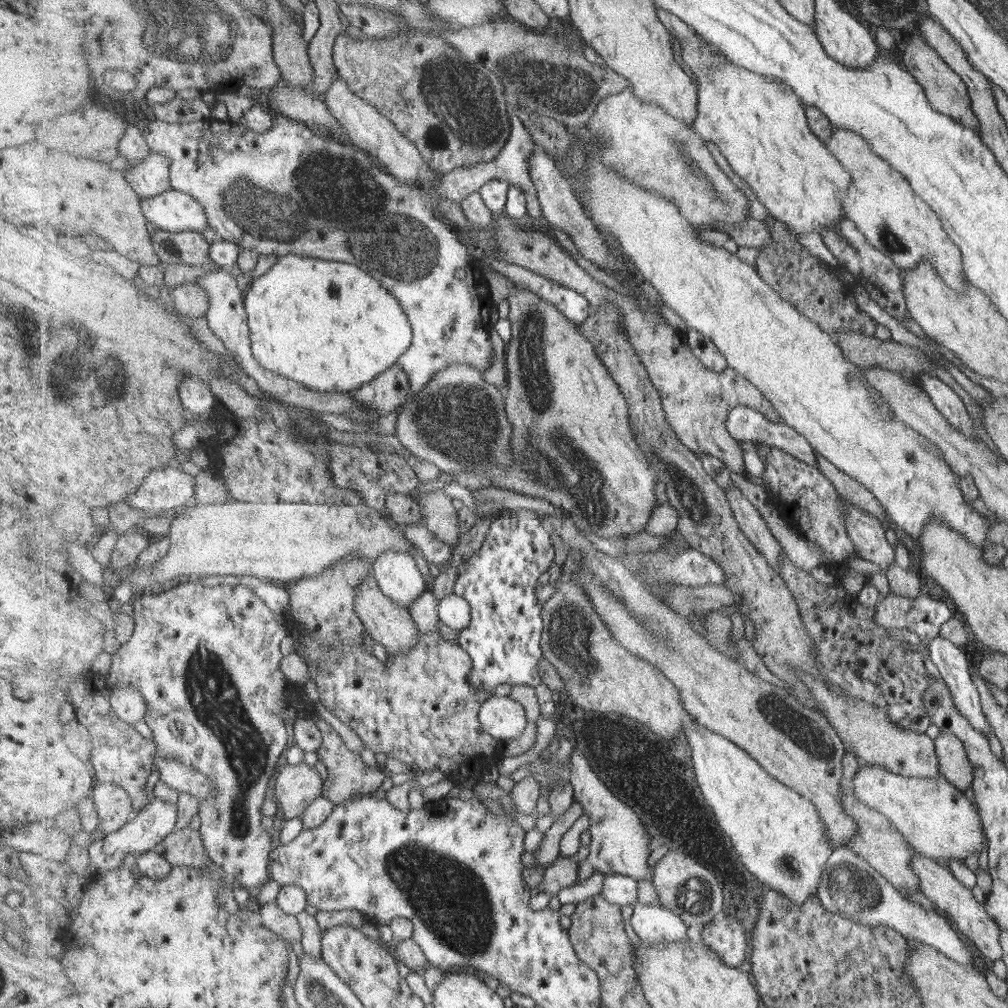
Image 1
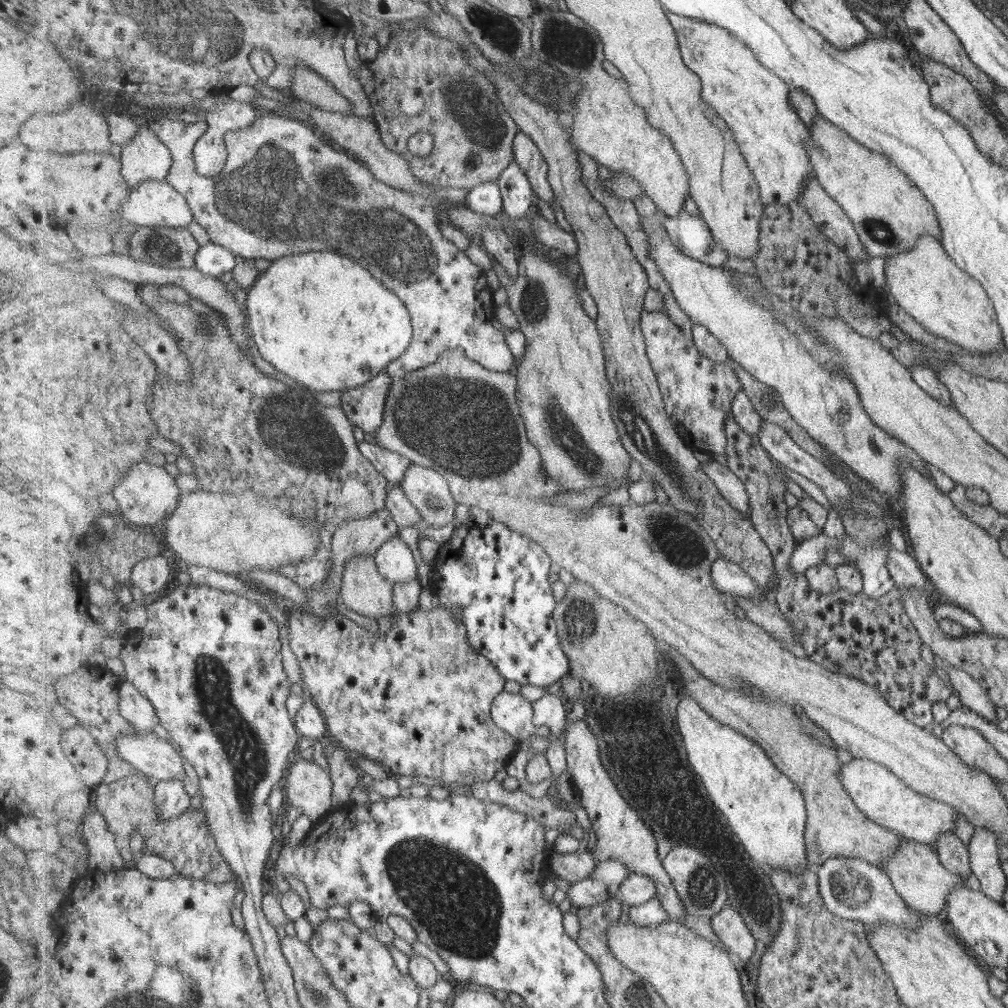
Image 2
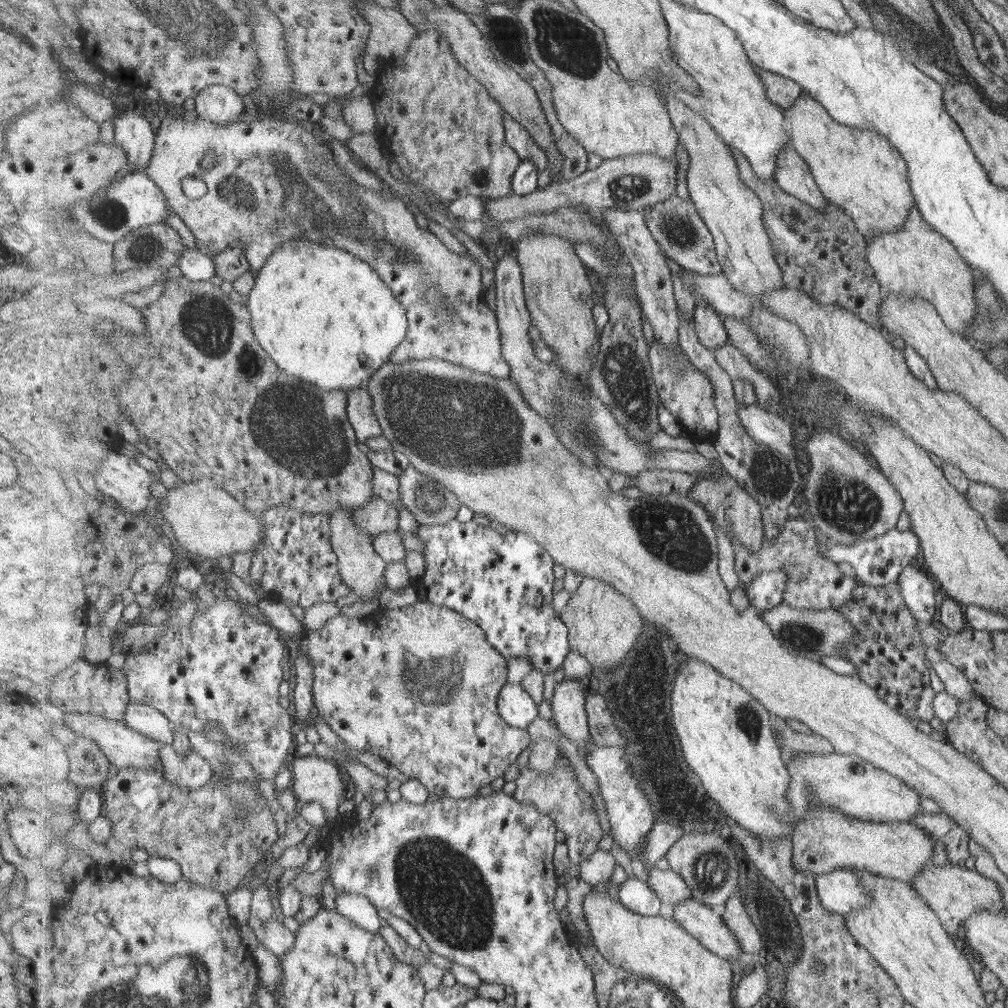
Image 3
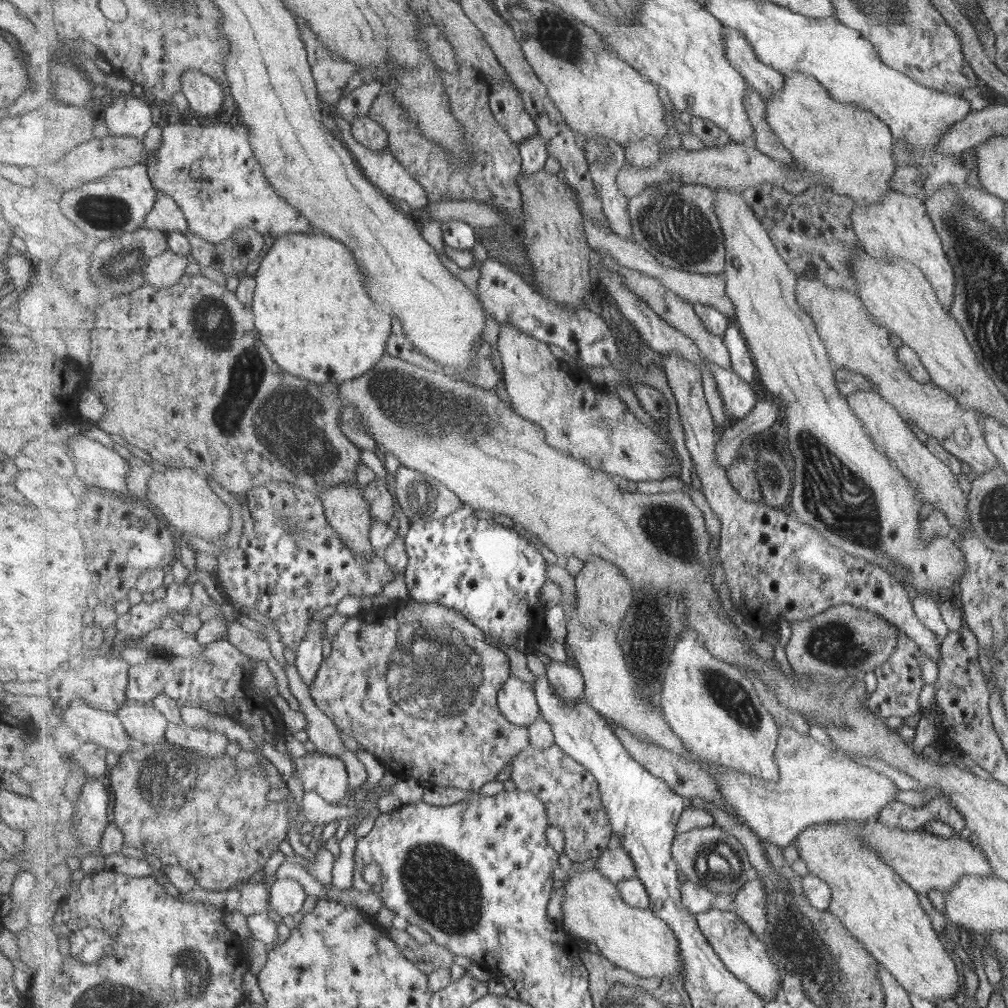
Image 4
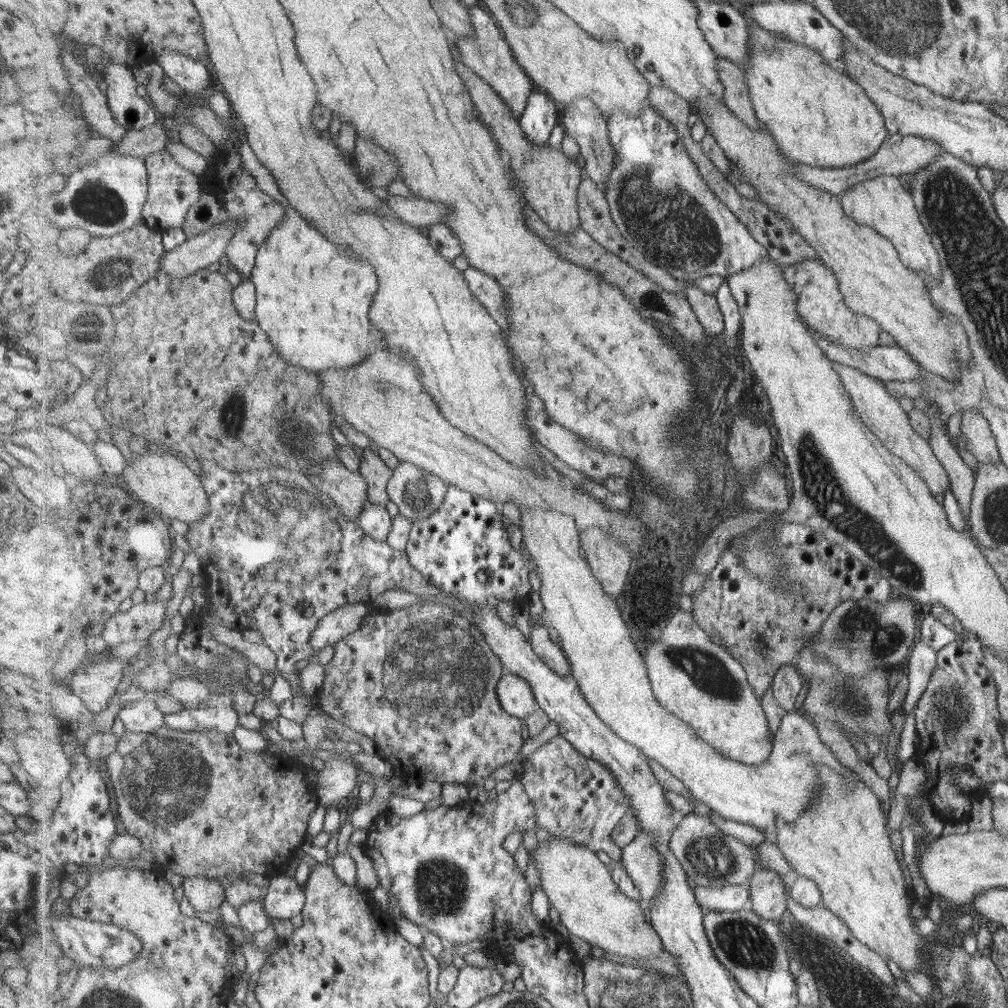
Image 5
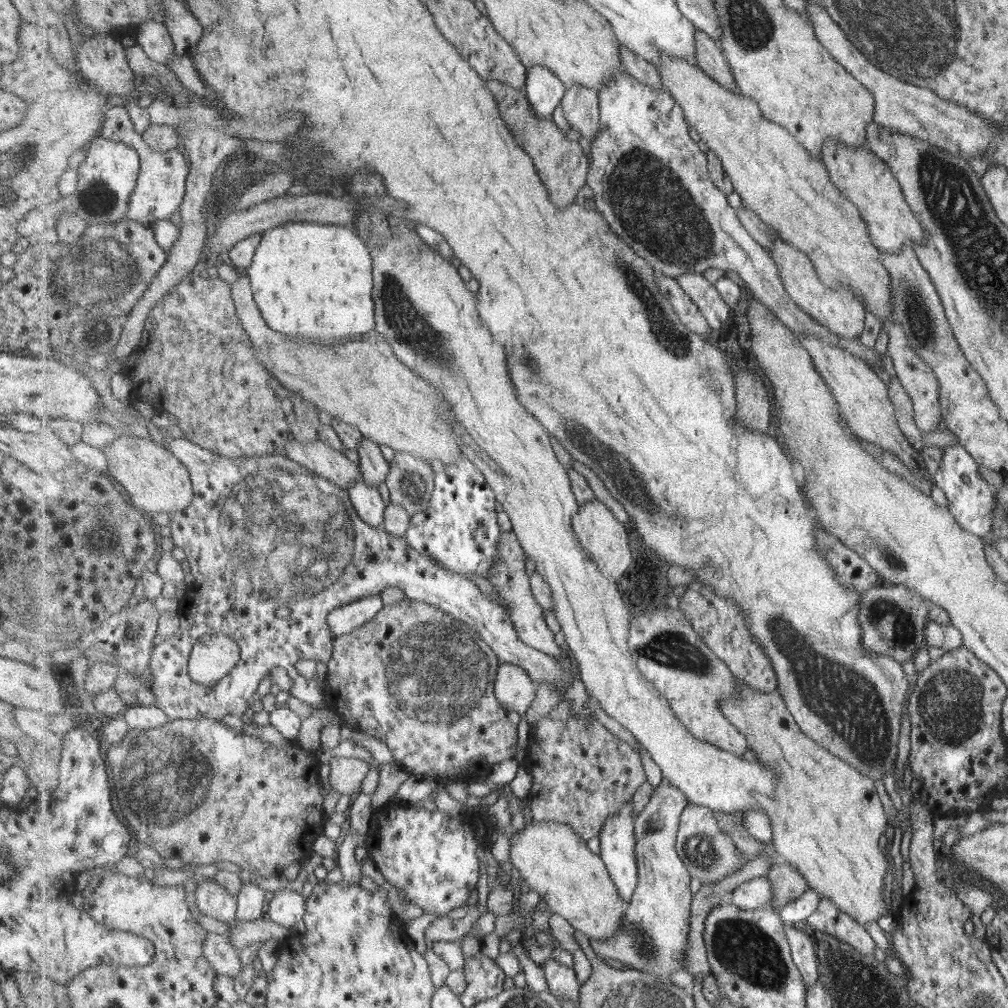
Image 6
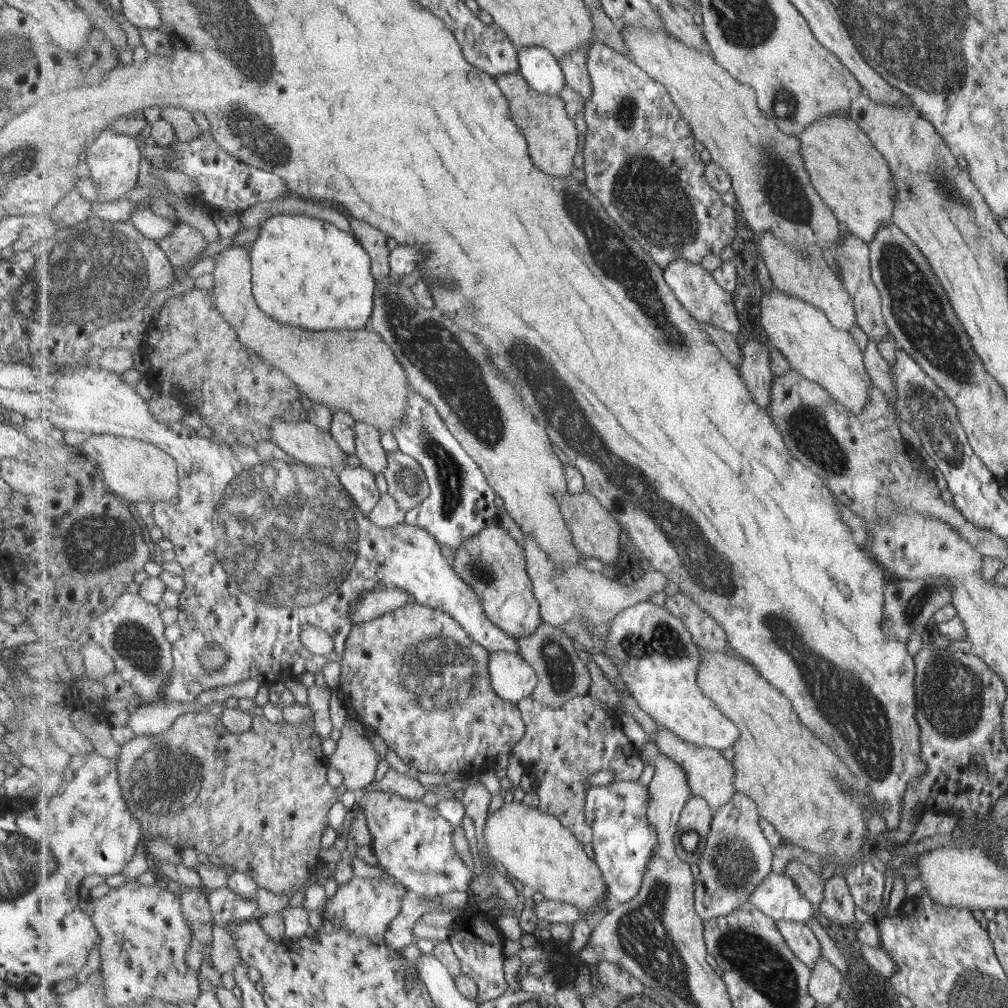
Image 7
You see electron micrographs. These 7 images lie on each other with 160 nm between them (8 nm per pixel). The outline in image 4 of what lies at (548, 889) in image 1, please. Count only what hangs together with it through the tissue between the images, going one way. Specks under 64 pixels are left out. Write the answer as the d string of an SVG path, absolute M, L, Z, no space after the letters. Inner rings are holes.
M621 846L607 850L597 858L597 870L609 878L613 884L619 884L638 877L637 867L629 852Z

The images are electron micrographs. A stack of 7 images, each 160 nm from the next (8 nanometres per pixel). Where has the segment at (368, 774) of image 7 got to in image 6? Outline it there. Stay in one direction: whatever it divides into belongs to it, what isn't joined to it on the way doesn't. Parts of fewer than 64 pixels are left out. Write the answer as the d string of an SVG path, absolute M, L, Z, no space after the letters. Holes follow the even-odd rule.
M333 757L330 765L330 786L339 794L356 798L362 793L362 784L370 765L362 759L352 757Z

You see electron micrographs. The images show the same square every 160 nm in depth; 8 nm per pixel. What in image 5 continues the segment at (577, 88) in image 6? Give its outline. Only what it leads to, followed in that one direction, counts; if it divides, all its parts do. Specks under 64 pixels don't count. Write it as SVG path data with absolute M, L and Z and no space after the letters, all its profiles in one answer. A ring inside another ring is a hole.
M579 97L564 110L562 120L567 134L574 138L580 147L588 178L597 183L599 187L605 188L606 192L606 182L615 168L616 152L609 136L608 121L604 112L594 100L589 97Z

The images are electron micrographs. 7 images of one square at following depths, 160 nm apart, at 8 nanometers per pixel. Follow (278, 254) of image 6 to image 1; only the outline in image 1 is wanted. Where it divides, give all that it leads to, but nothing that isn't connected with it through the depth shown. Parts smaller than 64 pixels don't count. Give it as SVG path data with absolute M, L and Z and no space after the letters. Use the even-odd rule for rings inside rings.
M291 253L289 256L281 256L277 258L277 262L265 274L251 280L244 299L249 315L249 326L251 327L252 351L258 363L273 373L285 376L291 382L296 381L301 382L301 385L305 384L305 387L311 391L321 393L338 391L342 394L357 391L366 383L378 378L390 367L395 366L398 360L407 354L414 340L414 329L399 299L388 288L385 288L379 279L356 264L323 260L319 257L299 256L295 253Z

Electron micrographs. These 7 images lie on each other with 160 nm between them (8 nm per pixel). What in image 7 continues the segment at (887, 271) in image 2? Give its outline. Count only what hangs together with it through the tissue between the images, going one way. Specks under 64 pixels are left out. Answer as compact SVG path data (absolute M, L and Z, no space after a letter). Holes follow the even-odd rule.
M834 112L811 123L800 135L812 183L843 225L870 243L883 223L891 223L894 186L883 155L849 114Z

